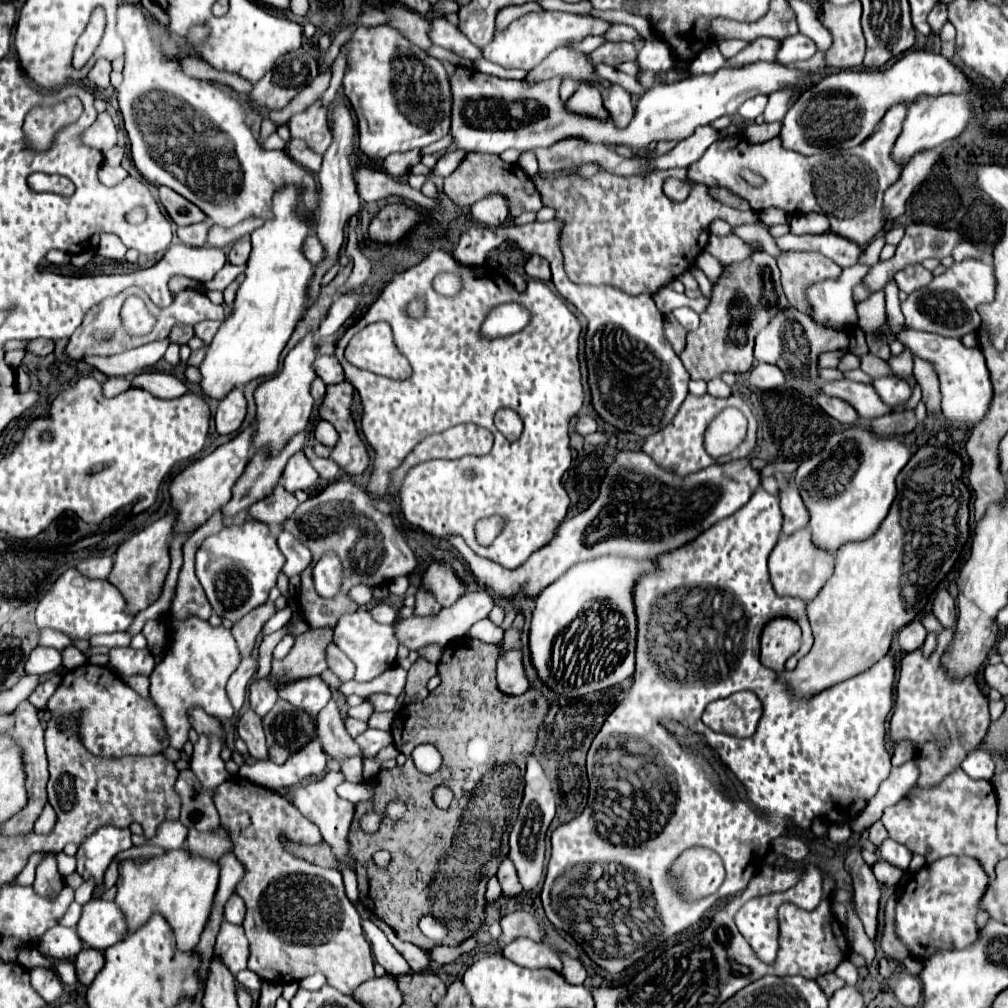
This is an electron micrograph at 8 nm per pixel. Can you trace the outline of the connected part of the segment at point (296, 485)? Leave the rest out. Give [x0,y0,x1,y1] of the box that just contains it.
[280,452,318,492]

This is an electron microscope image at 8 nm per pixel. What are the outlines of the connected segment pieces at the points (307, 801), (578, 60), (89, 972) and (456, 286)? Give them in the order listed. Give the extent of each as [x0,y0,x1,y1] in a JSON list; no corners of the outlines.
[[288,772,356,872],[528,46,612,87],[76,948,104,986],[434,272,460,296]]

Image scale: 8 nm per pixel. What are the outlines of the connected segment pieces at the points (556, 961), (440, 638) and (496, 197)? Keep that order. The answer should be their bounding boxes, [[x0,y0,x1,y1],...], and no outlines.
[[502,938,562,972],[396,588,494,650],[472,194,508,226]]

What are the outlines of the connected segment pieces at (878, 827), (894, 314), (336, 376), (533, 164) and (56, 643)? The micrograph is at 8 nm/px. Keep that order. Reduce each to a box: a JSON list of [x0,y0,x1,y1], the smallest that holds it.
[[868,822,888,846],[884,280,904,332],[316,356,346,386],[518,152,538,178],[40,630,74,652]]

